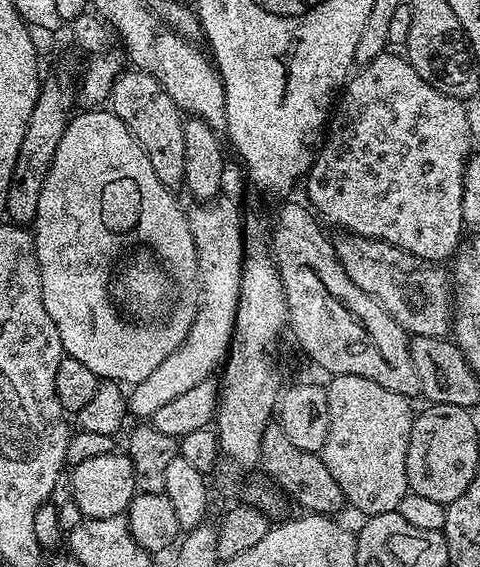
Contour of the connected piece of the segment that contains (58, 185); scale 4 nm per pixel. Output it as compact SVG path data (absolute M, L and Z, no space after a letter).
M89 108L84 112L86 114L74 113L63 132L63 140L59 140L59 148L55 148L55 160L51 164L51 172L47 172L46 182L43 183L43 192L39 195L39 212L32 225L43 284L43 308L47 308L47 316L55 320L55 328L59 328L61 349L68 357L79 360L79 364L84 364L86 368L91 368L91 372L95 372L99 380L136 384L146 380L151 372L155 372L163 364L163 360L167 360L180 348L197 314L199 283L195 240L191 236L188 213L183 206L181 210L180 204L173 199L174 191L165 187L158 176L155 176L147 152L132 135L127 124L123 124L119 116L109 108Z

